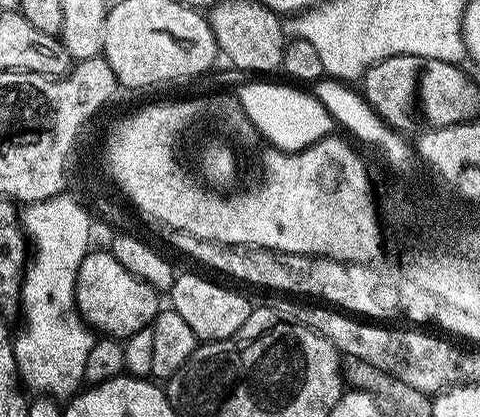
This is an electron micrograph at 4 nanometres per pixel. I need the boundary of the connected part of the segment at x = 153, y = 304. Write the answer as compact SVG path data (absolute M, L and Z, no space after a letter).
M92 250L81 261L75 282L75 308L83 316L88 328L96 332L99 330L103 335L126 341L139 331L148 330L161 309L161 303L155 295L156 288L144 282L140 276L128 274L119 268L108 250Z

